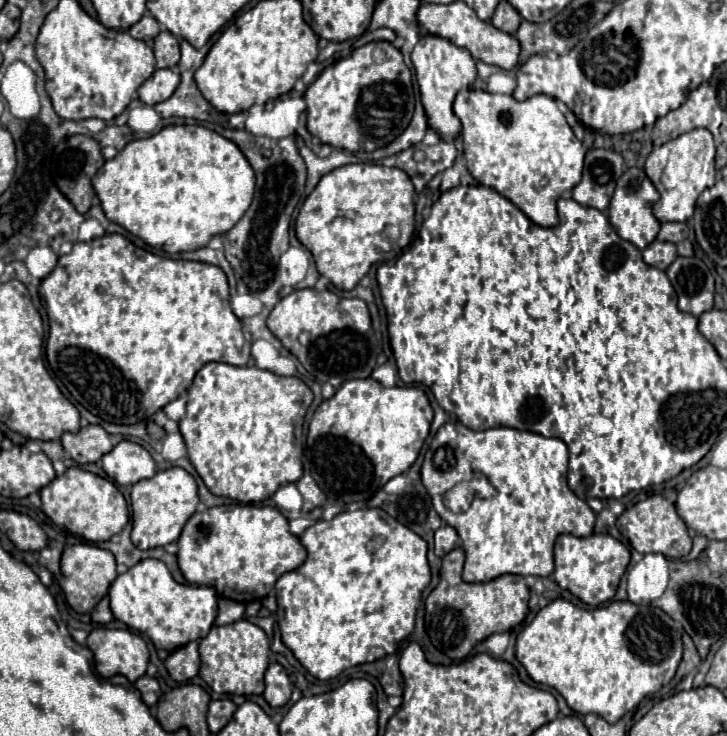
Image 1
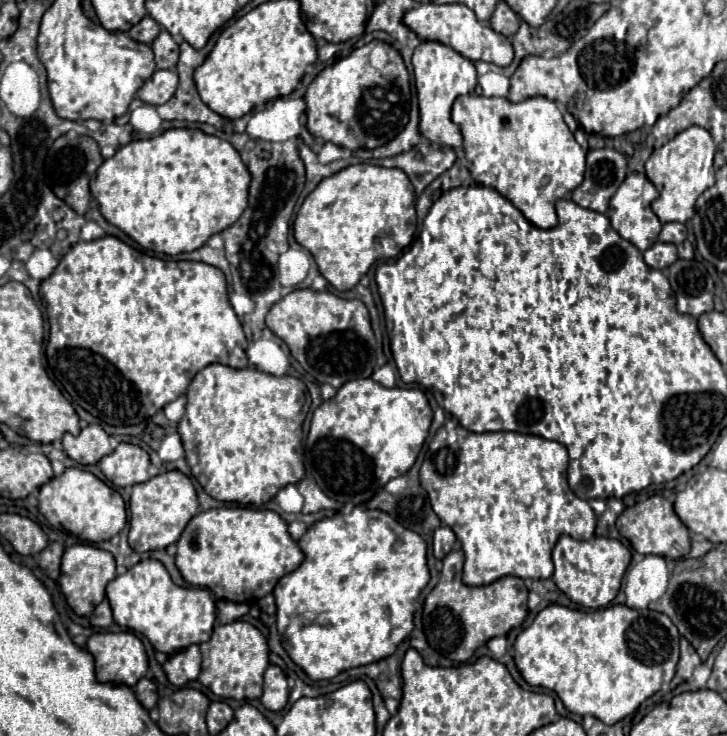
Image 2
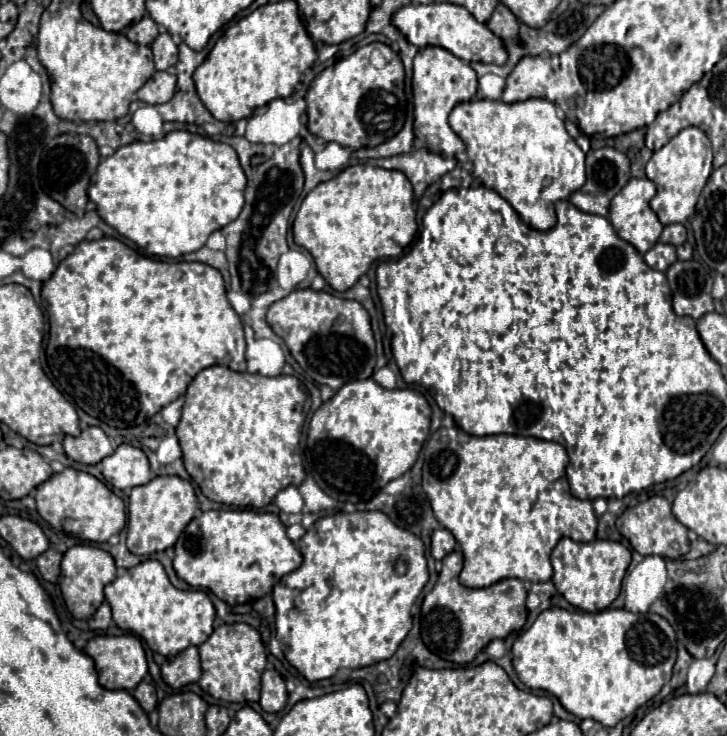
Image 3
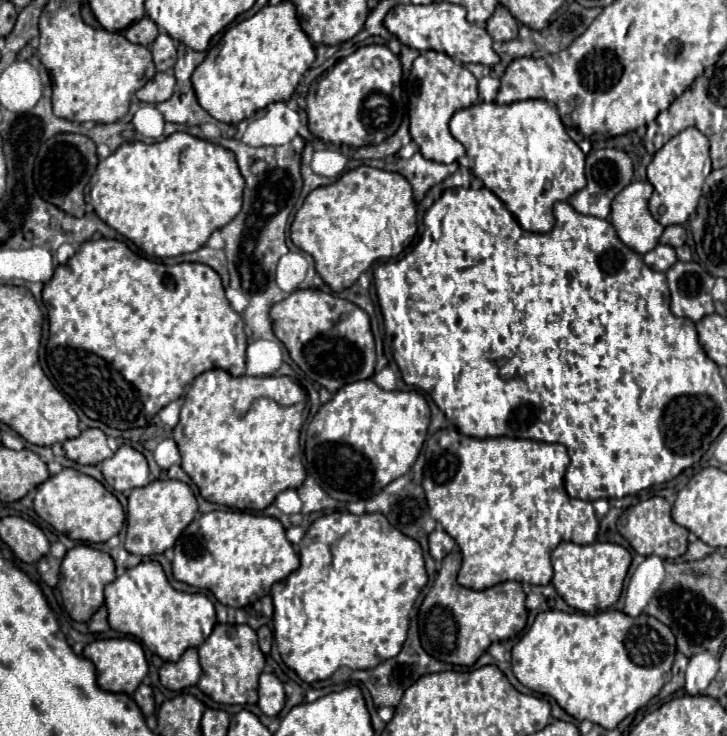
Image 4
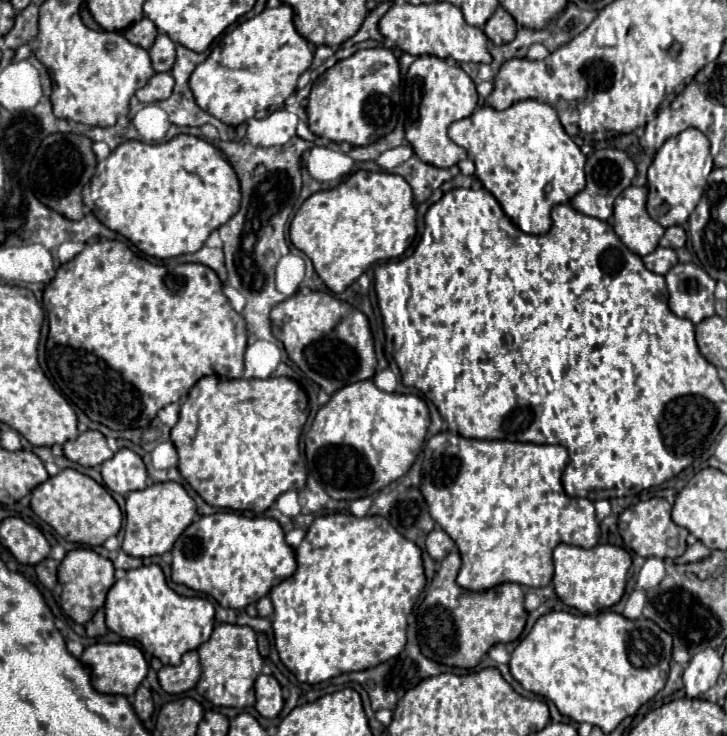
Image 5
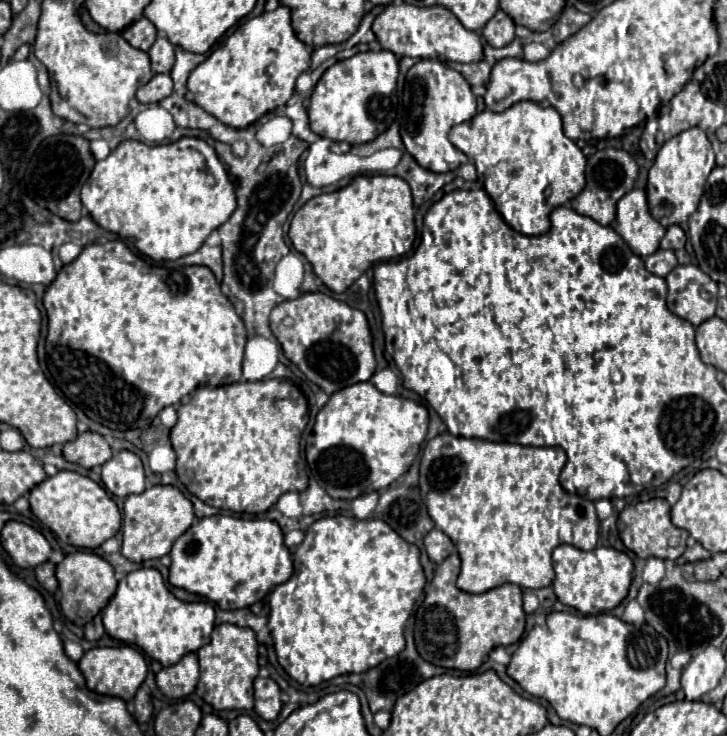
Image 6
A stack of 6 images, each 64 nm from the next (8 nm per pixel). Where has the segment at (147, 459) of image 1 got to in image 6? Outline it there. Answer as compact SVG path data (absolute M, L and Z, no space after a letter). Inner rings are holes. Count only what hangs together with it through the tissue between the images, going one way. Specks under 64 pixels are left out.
M122 450L114 454L108 462L102 464L102 482L106 490L110 490L114 496L120 498L126 498L128 494L144 492L146 474L142 460L130 450Z

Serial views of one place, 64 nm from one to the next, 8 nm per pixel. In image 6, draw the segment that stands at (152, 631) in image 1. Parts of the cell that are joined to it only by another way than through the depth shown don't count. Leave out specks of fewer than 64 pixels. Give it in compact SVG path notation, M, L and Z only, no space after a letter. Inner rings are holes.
M140 568L118 582L114 596L102 610L104 628L112 638L140 648L162 666L176 664L184 654L208 644L214 630L214 608L208 602L182 602L164 584L156 568Z

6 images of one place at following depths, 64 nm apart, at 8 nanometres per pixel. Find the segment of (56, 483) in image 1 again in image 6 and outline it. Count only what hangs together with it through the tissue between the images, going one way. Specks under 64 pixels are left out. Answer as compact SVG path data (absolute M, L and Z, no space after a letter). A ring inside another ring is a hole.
M60 470L56 476L50 476L32 488L30 508L34 516L54 530L62 542L70 542L78 548L98 548L112 538L122 524L120 510L106 490L88 476L70 470Z

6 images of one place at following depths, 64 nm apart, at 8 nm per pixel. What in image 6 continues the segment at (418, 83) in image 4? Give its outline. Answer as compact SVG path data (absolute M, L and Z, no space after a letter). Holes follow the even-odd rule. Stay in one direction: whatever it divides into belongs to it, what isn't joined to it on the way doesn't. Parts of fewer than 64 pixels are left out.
M440 60L416 62L406 74L402 102L402 142L406 146L406 152L414 156L422 168L428 168L432 172L450 172L462 162L468 162L464 152L460 152L448 140L448 132L452 126L462 124L476 114L476 96L472 94L468 80L460 72L456 72Z

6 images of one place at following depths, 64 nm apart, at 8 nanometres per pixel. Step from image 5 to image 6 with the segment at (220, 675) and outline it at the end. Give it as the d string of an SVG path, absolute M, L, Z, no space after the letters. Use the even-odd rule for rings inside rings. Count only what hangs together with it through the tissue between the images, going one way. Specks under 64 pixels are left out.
M220 624L212 632L210 644L198 650L200 682L196 694L216 710L252 710L254 690L252 682L258 676L258 642L250 628L234 624Z

